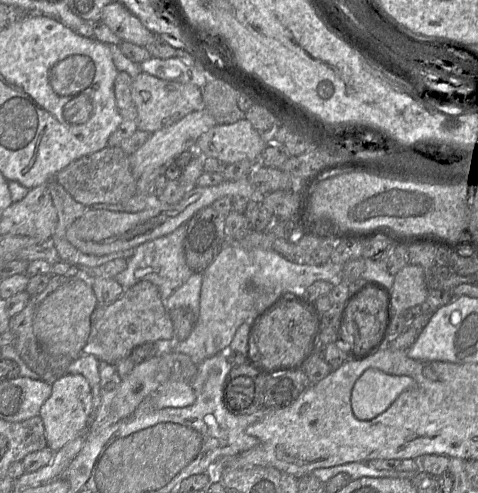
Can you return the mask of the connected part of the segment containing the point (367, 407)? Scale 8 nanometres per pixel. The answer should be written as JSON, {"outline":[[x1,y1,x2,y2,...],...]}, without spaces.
{"outline":[[369,368,356,380,351,393,351,407,355,417,369,421,386,411,404,391,413,388,414,379,389,375]]}

